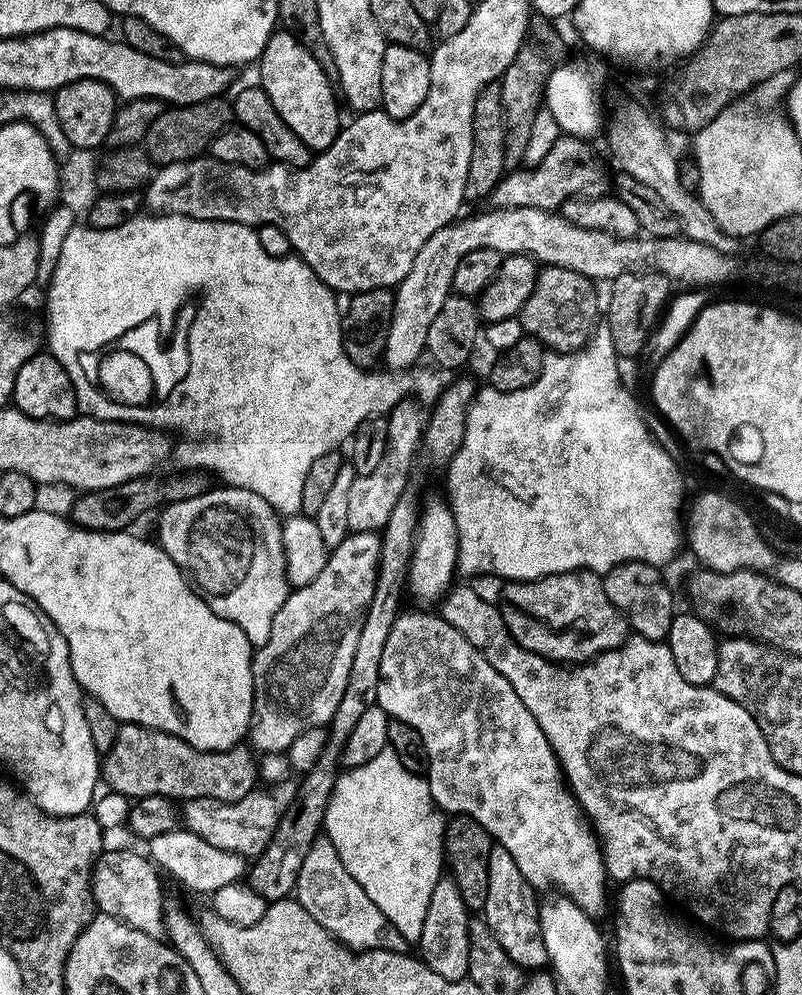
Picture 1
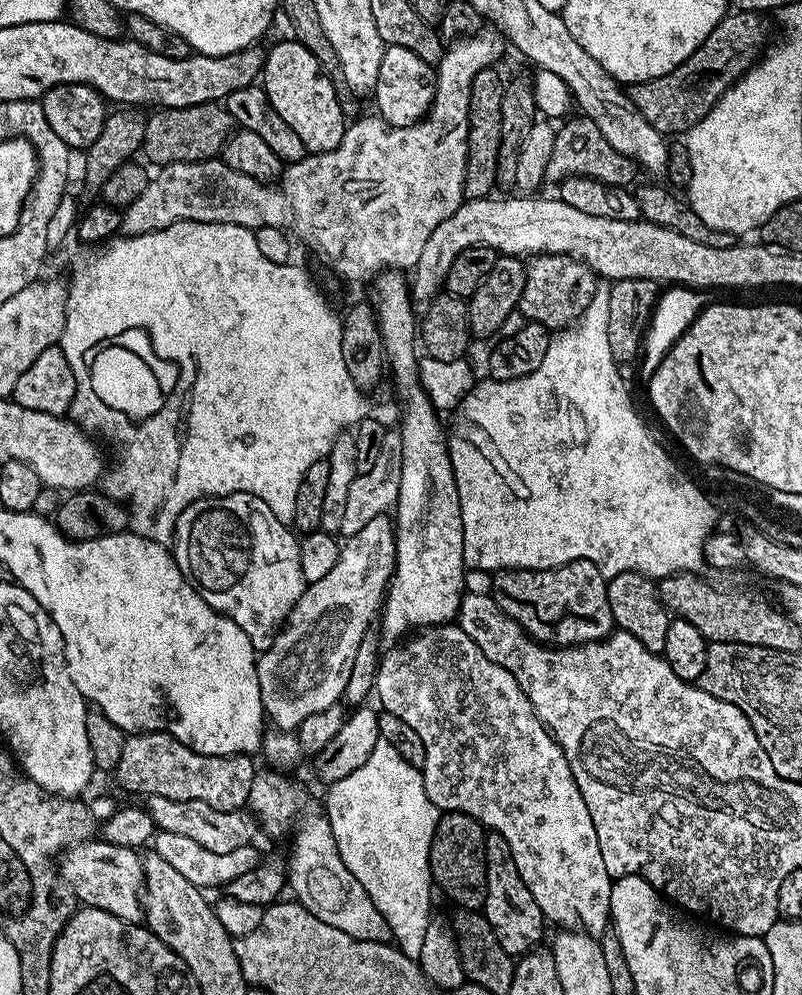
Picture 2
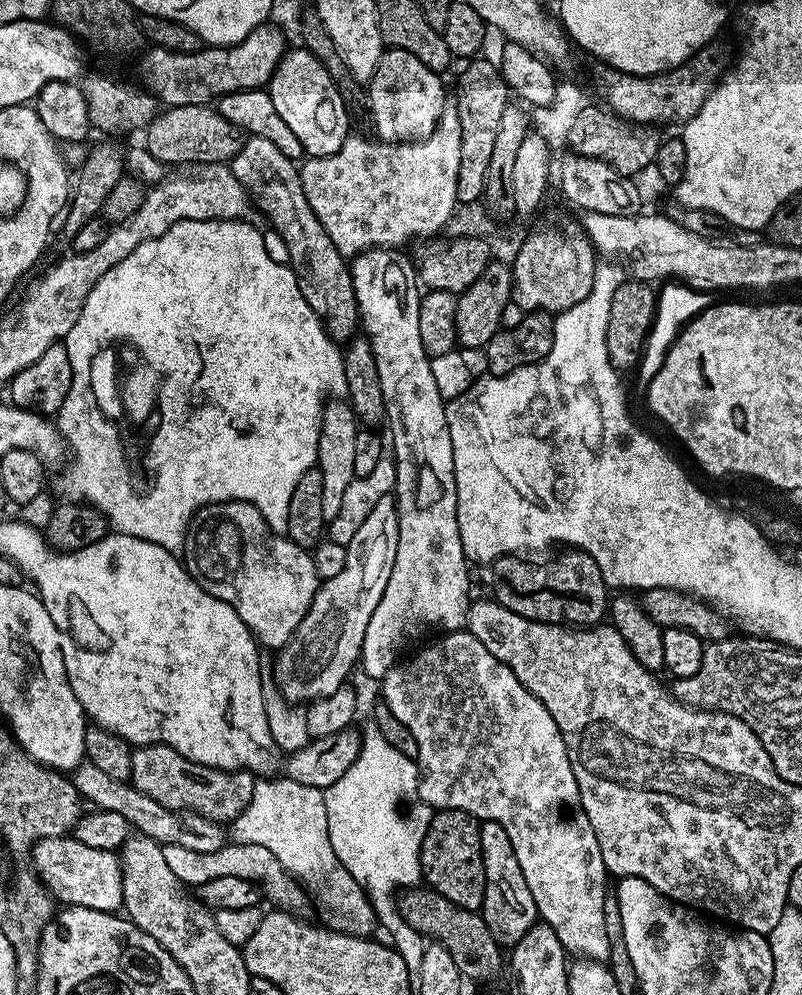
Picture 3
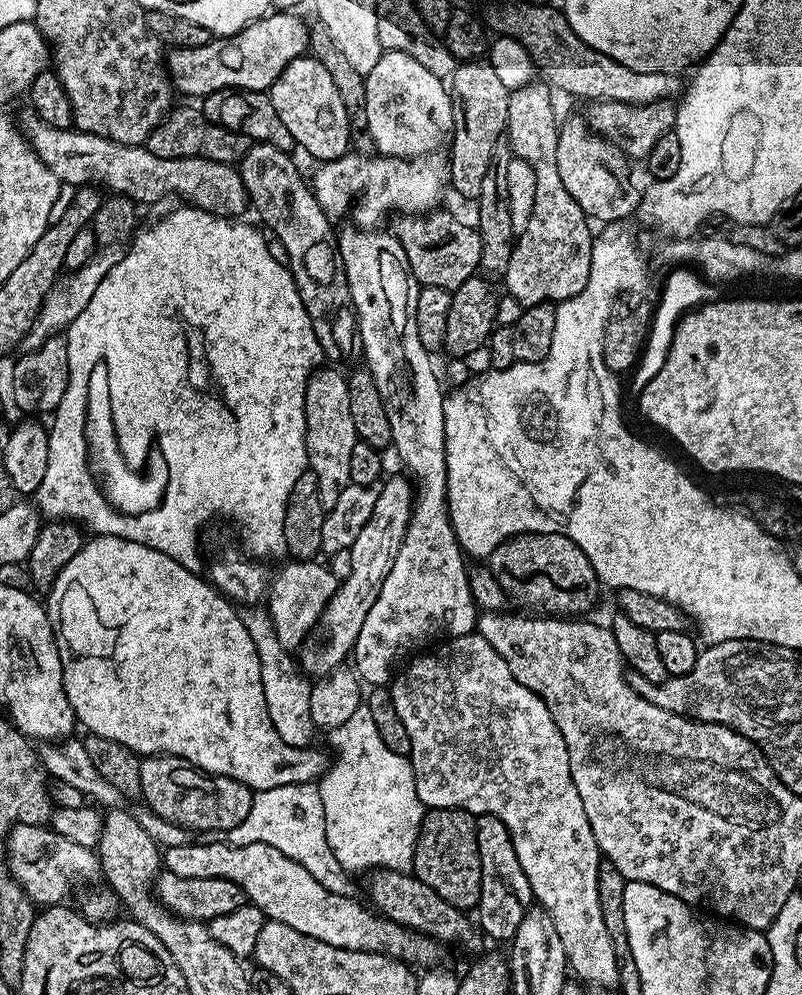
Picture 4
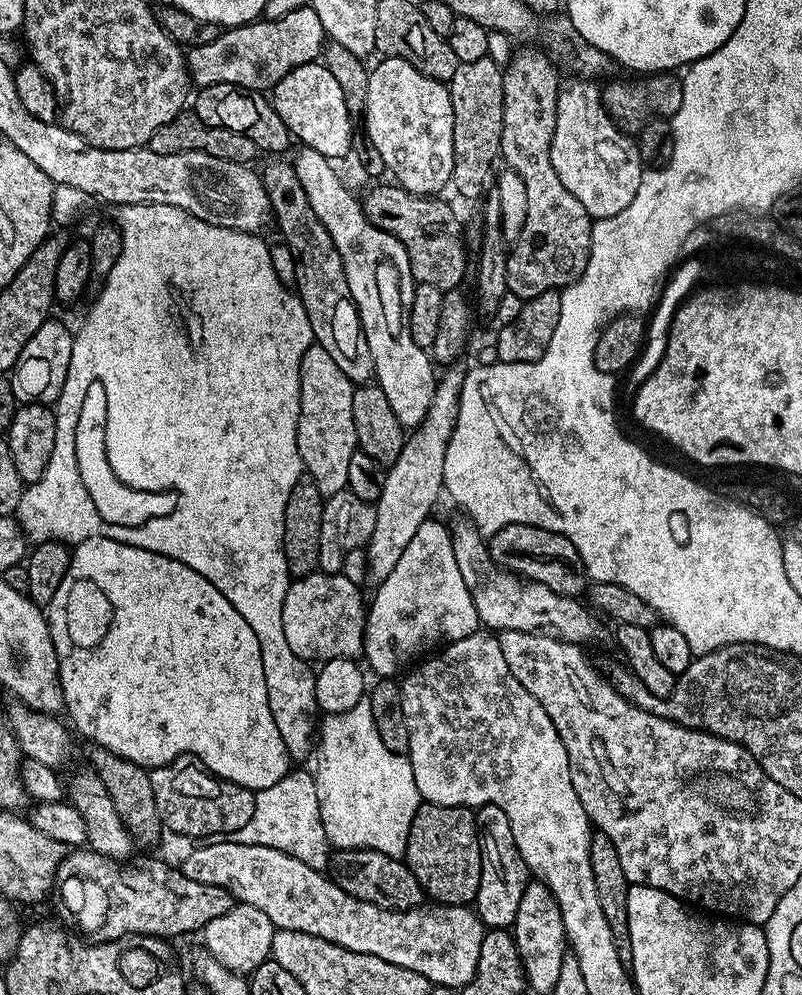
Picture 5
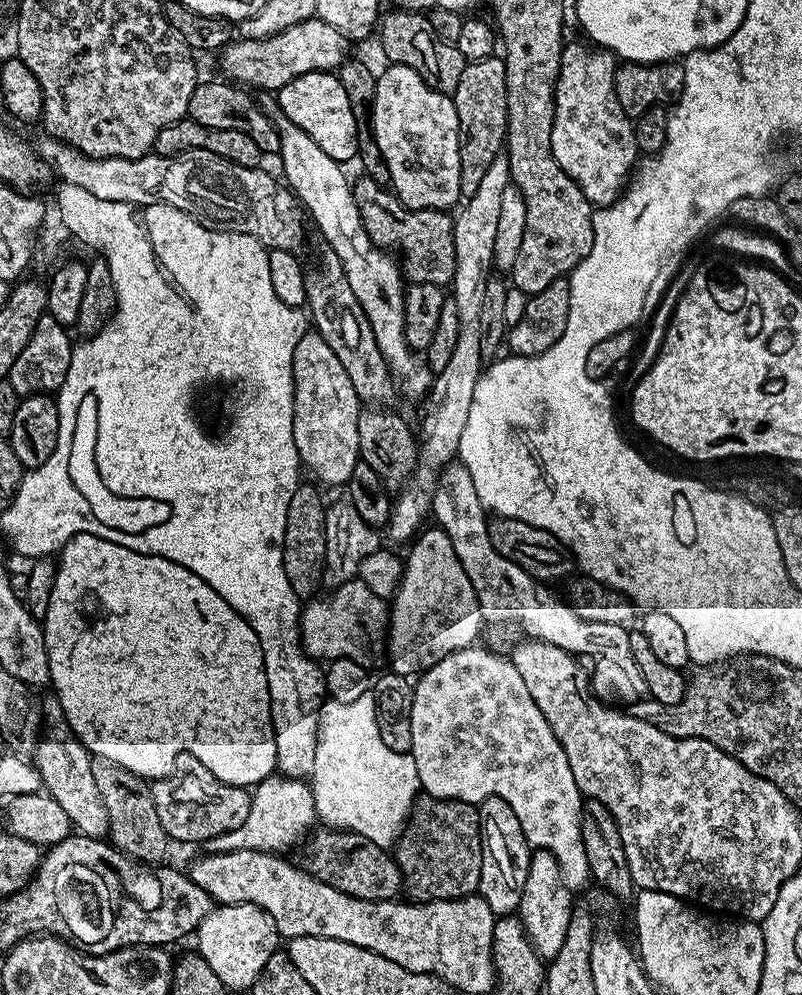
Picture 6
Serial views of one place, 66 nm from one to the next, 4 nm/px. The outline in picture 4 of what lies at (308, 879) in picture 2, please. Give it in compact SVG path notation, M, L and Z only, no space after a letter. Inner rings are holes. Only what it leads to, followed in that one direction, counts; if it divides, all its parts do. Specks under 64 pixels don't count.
M315 783L291 784L290 786L274 786L274 790L262 790L252 797L250 814L242 818L237 828L227 833L230 844L265 844L274 846L274 850L282 850L286 858L294 858L298 866L306 866L306 871L326 886L334 894L349 895L353 890L350 873L338 858L334 858L334 850L330 850L330 842L326 842L326 814L322 810L322 794Z

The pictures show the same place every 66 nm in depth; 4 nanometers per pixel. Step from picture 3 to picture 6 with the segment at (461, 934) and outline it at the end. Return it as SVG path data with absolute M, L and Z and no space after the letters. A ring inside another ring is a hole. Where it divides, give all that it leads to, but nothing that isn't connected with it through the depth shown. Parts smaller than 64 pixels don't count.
M327 826L319 830L321 832L313 831L307 841L306 871L314 879L334 886L334 890L342 894L363 900L396 900L401 895L404 879L396 865L395 855L389 849L370 842L370 838L362 838L362 834L333 830Z

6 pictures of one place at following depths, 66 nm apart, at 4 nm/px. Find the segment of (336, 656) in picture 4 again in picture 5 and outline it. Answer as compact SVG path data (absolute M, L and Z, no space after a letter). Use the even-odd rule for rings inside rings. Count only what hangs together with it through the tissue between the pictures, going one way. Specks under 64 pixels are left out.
M460 366L447 369L445 376L439 377L436 393L426 414L424 423L405 439L402 454L384 474L382 494L374 501L376 521L374 534L368 539L367 561L373 577L383 578L398 566L402 550L410 543L410 538L418 534L418 526L433 515L432 507L436 504L444 486L444 459L449 444L453 443L452 431L456 428L456 419L462 416L462 393L466 388L466 372Z

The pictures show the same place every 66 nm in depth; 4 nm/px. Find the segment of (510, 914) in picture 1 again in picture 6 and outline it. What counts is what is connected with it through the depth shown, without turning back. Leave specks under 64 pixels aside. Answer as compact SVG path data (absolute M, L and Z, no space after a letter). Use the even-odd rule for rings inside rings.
M491 796L479 804L478 811L480 838L484 842L478 895L490 906L496 917L507 916L520 907L522 886L526 886L530 845L522 834L522 822L518 822L518 814L510 810L510 802L502 802L502 798Z

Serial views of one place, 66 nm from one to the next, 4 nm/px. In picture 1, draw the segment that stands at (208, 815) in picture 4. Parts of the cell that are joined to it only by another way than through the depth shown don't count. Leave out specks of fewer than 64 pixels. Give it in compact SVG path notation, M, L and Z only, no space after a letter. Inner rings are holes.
M121 724L114 746L103 753L102 780L105 785L108 783L111 791L129 798L167 796L173 802L214 798L233 804L246 798L246 794L257 787L258 760L248 746L207 752L190 746L182 738L153 728Z

